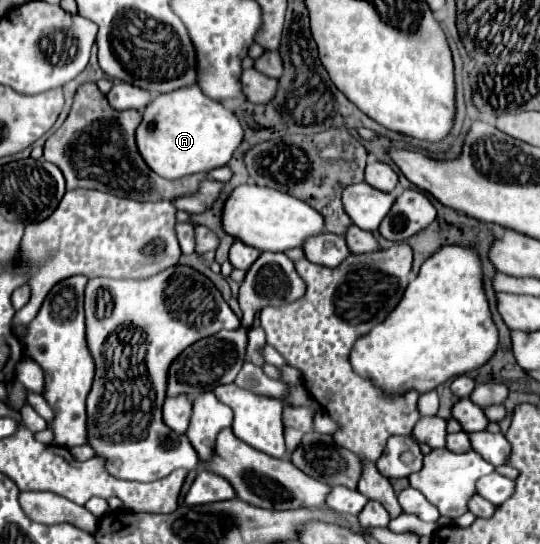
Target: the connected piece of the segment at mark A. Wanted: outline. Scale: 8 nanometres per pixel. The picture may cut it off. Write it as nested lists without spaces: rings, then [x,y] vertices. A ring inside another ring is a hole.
[[[193,84],[193,86],[185,86],[185,88],[179,88],[179,90],[173,90],[173,92],[167,92],[167,94],[157,96],[145,108],[143,122],[139,124],[135,138],[137,138],[139,154],[143,156],[145,164],[153,172],[157,172],[159,176],[173,180],[173,178],[183,178],[187,174],[209,172],[213,168],[225,166],[231,160],[235,148],[243,140],[243,128],[241,128],[237,116],[231,110],[227,110],[221,102],[205,96],[201,92],[201,88],[197,84]]]

